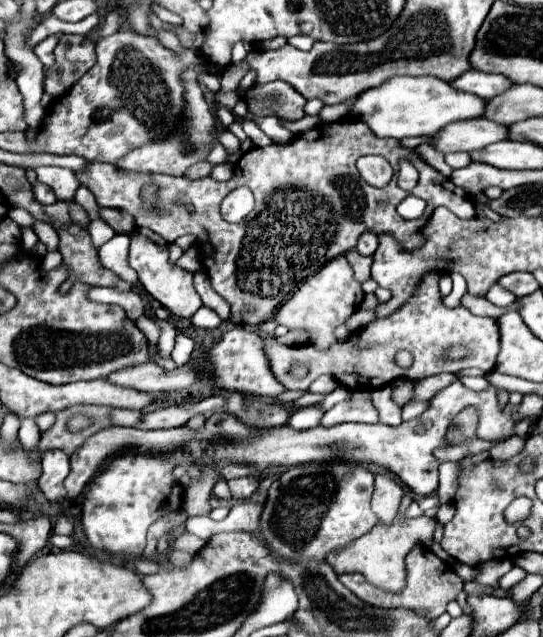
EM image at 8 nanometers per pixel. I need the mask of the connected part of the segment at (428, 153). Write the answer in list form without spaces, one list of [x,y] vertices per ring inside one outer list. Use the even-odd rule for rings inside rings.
[[[421,144],[415,149],[416,153],[419,154],[426,163],[436,169],[445,177],[450,177],[452,168],[447,165],[444,159],[444,155],[441,152],[435,150],[429,144]]]

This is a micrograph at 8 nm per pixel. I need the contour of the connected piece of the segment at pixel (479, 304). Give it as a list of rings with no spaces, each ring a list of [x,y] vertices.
[[[465,294],[465,298],[463,298],[461,304],[465,308],[469,308],[477,316],[493,316],[493,318],[499,318],[507,310],[517,310],[517,302],[513,302],[509,308],[497,308],[487,298],[473,298],[471,294]]]

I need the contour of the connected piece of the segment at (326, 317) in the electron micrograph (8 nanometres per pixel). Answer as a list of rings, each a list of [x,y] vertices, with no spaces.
[[[339,256],[339,258],[335,258],[335,262],[329,262],[327,266],[323,266],[323,270],[313,274],[295,292],[295,296],[277,310],[275,322],[287,326],[289,330],[297,330],[297,328],[309,330],[310,343],[315,344],[315,346],[321,346],[321,350],[324,350],[337,340],[333,336],[333,330],[339,324],[343,324],[345,318],[349,314],[353,314],[359,308],[361,302],[363,302],[361,284],[355,282],[353,270],[351,270],[349,262],[345,260],[345,256]]]

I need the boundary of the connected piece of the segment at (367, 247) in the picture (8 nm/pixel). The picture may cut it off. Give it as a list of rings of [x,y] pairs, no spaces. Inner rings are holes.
[[[363,232],[363,236],[361,236],[359,242],[357,242],[359,254],[371,256],[371,254],[375,252],[375,248],[377,248],[377,236],[375,236],[373,232]]]

